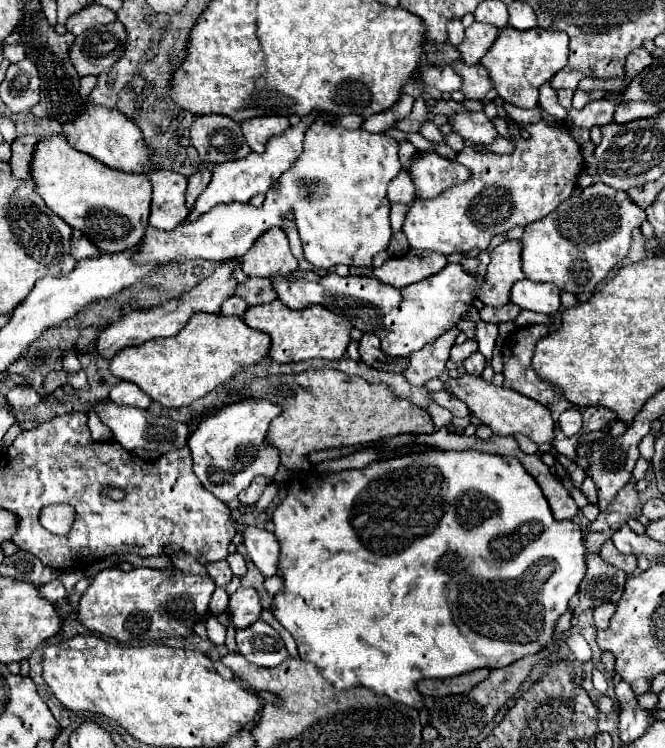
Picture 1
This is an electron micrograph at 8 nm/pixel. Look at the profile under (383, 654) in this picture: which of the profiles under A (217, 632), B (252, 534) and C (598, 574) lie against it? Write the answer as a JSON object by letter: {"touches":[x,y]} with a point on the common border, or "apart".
{"A":"apart","B":{"touches":[279,552]},"C":{"touches":[583,576]}}

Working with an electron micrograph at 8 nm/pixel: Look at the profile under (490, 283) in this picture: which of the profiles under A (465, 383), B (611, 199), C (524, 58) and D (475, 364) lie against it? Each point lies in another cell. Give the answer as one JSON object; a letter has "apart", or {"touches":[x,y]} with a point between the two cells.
{"A":"apart","B":{"touches":[521,259]},"C":"apart","D":"apart"}

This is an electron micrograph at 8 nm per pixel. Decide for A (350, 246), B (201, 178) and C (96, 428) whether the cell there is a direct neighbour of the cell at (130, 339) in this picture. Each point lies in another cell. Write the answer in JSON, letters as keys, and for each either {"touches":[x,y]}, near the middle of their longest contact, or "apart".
{"A":{"touches":[227,259]},"B":"apart","C":"apart"}

